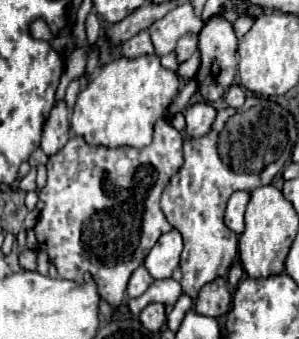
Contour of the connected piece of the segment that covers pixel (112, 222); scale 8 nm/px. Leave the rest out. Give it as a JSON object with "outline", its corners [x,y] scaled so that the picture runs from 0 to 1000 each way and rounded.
{"outline":[[[535,348],[515,372],[515,413],[488,437],[355,437],[355,431],[294,431],[274,401],[241,401],[221,431],[161,466],[161,543],[127,566],[147,614],[114,667],[127,732],[161,749],[167,773],[194,796],[194,820],[274,826],[281,802],[301,802],[328,838],[328,867],[375,903],[395,903],[421,873],[421,844],[435,808],[482,773],[502,732],[528,714],[548,684],[569,684],[542,614],[535,566],[548,543],[602,501],[609,466],[609,395],[555,354]]]}

